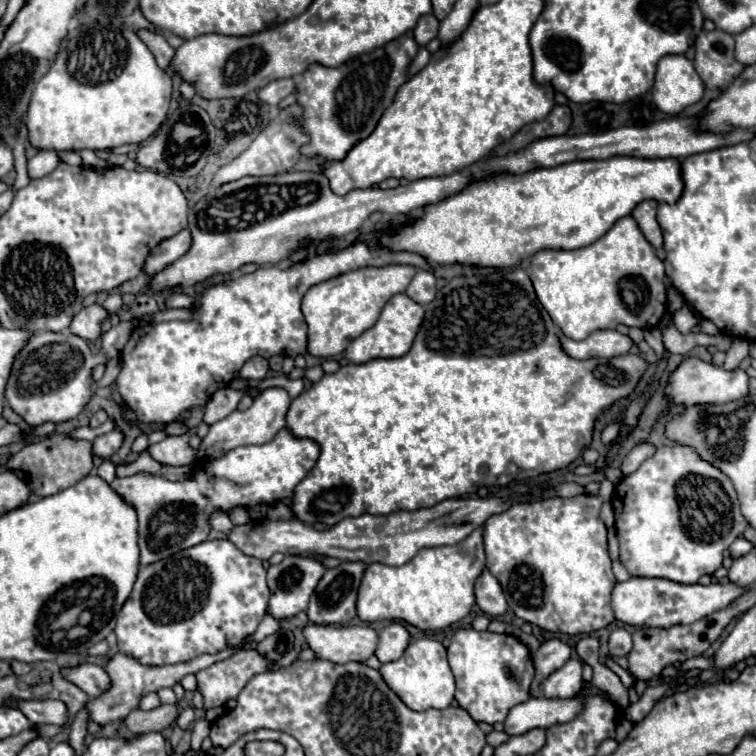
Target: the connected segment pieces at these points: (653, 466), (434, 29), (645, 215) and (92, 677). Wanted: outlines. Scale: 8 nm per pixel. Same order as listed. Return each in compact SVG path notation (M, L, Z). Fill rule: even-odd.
M676 445L656 449L632 475L624 477L616 485L612 507L620 543L620 563L628 573L634 577L662 577L684 585L698 583L702 575L712 575L722 565L724 551L748 527L728 477L710 463L704 463L694 451L688 451L688 447Z
M430 13L430 15L424 15L420 21L418 21L418 25L416 25L416 29L414 29L414 39L416 39L416 43L418 45L426 45L428 41L432 41L436 35L438 35L438 25L440 25L440 21Z
M642 201L632 211L632 217L636 219L636 223L640 225L644 237L648 239L648 243L654 249L662 247L662 231L660 231L660 225L656 221L656 207L658 207L658 201Z
M84 663L76 669L64 669L64 675L66 679L72 679L72 683L76 683L80 689L84 689L92 699L110 689L110 677L100 665Z

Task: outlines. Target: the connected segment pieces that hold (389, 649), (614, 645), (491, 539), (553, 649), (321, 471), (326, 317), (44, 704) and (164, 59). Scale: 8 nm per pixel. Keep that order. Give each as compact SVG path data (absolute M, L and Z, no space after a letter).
M390 623L380 633L376 657L380 659L380 663L396 661L402 657L408 643L410 643L410 633L406 631L406 627L402 627L400 623Z
M614 629L608 639L608 649L612 657L628 655L632 649L632 635L626 629Z
M578 495L570 499L542 499L536 503L516 503L500 515L486 519L482 527L486 567L502 585L510 609L524 621L546 631L582 635L614 621L610 593L616 585L612 561L608 557L606 527L600 521L600 497Z
M550 639L542 643L534 653L534 679L532 679L530 695L538 697L544 679L556 669L560 669L568 659L570 659L570 647L560 639Z
M478 267L478 275L454 277L448 281L436 295L436 299L426 305L424 323L414 339L412 349L398 359L372 359L364 365L346 365L336 373L326 373L318 383L314 383L308 391L304 391L298 399L292 401L288 411L288 429L296 437L310 437L320 443L320 459L316 467L308 473L308 477L294 491L292 511L302 523L324 523L328 527L336 525L340 519L356 517L362 513L372 515L388 515L398 509L414 511L420 507L432 507L444 499L464 497L466 493L476 491L480 485L508 485L512 481L522 481L530 477L538 477L542 473L552 473L570 465L590 443L594 433L594 423L614 401L628 397L636 385L640 383L644 371L648 369L648 361L642 355L628 353L612 359L588 359L576 361L564 353L560 347L560 331L550 319L548 311L540 305L534 295L532 281L522 267L512 269L496 269L496 267Z
M408 265L362 267L360 271L350 271L310 287L302 299L302 313L308 323L308 353L314 357L340 355L350 337L354 341L376 323L382 307L392 295L404 293L416 271L416 267Z
M42 699L42 701L18 701L14 707L20 707L24 715L30 719L30 723L44 725L44 723L56 723L64 725L68 721L68 709L64 701L56 699Z
M138 31L138 35L140 35L140 39L144 39L146 45L152 49L152 53L154 53L158 65L160 65L162 69L168 69L170 63L172 63L172 59L174 59L174 53L176 53L176 51L166 43L166 39L164 39L162 35L158 35L158 33L152 33L152 31Z

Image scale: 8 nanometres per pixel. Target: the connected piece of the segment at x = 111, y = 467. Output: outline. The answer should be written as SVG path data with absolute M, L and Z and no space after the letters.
M104 459L102 465L98 467L98 475L104 479L104 481L112 481L116 477L116 463L112 463L110 459Z

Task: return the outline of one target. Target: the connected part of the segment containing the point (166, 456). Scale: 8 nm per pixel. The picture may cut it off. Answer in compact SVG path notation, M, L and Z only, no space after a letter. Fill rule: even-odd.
M186 433L180 437L168 437L160 443L154 443L150 447L150 455L162 465L172 465L172 467L192 465L196 461L196 449L190 447L188 437L190 435Z

